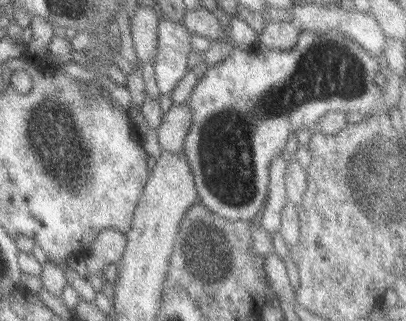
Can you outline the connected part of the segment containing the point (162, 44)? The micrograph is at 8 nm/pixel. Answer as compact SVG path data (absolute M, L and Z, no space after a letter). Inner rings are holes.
M159 18L156 28L156 51L149 59L154 83L160 95L169 95L189 68L186 59L190 48L190 34L180 23Z

